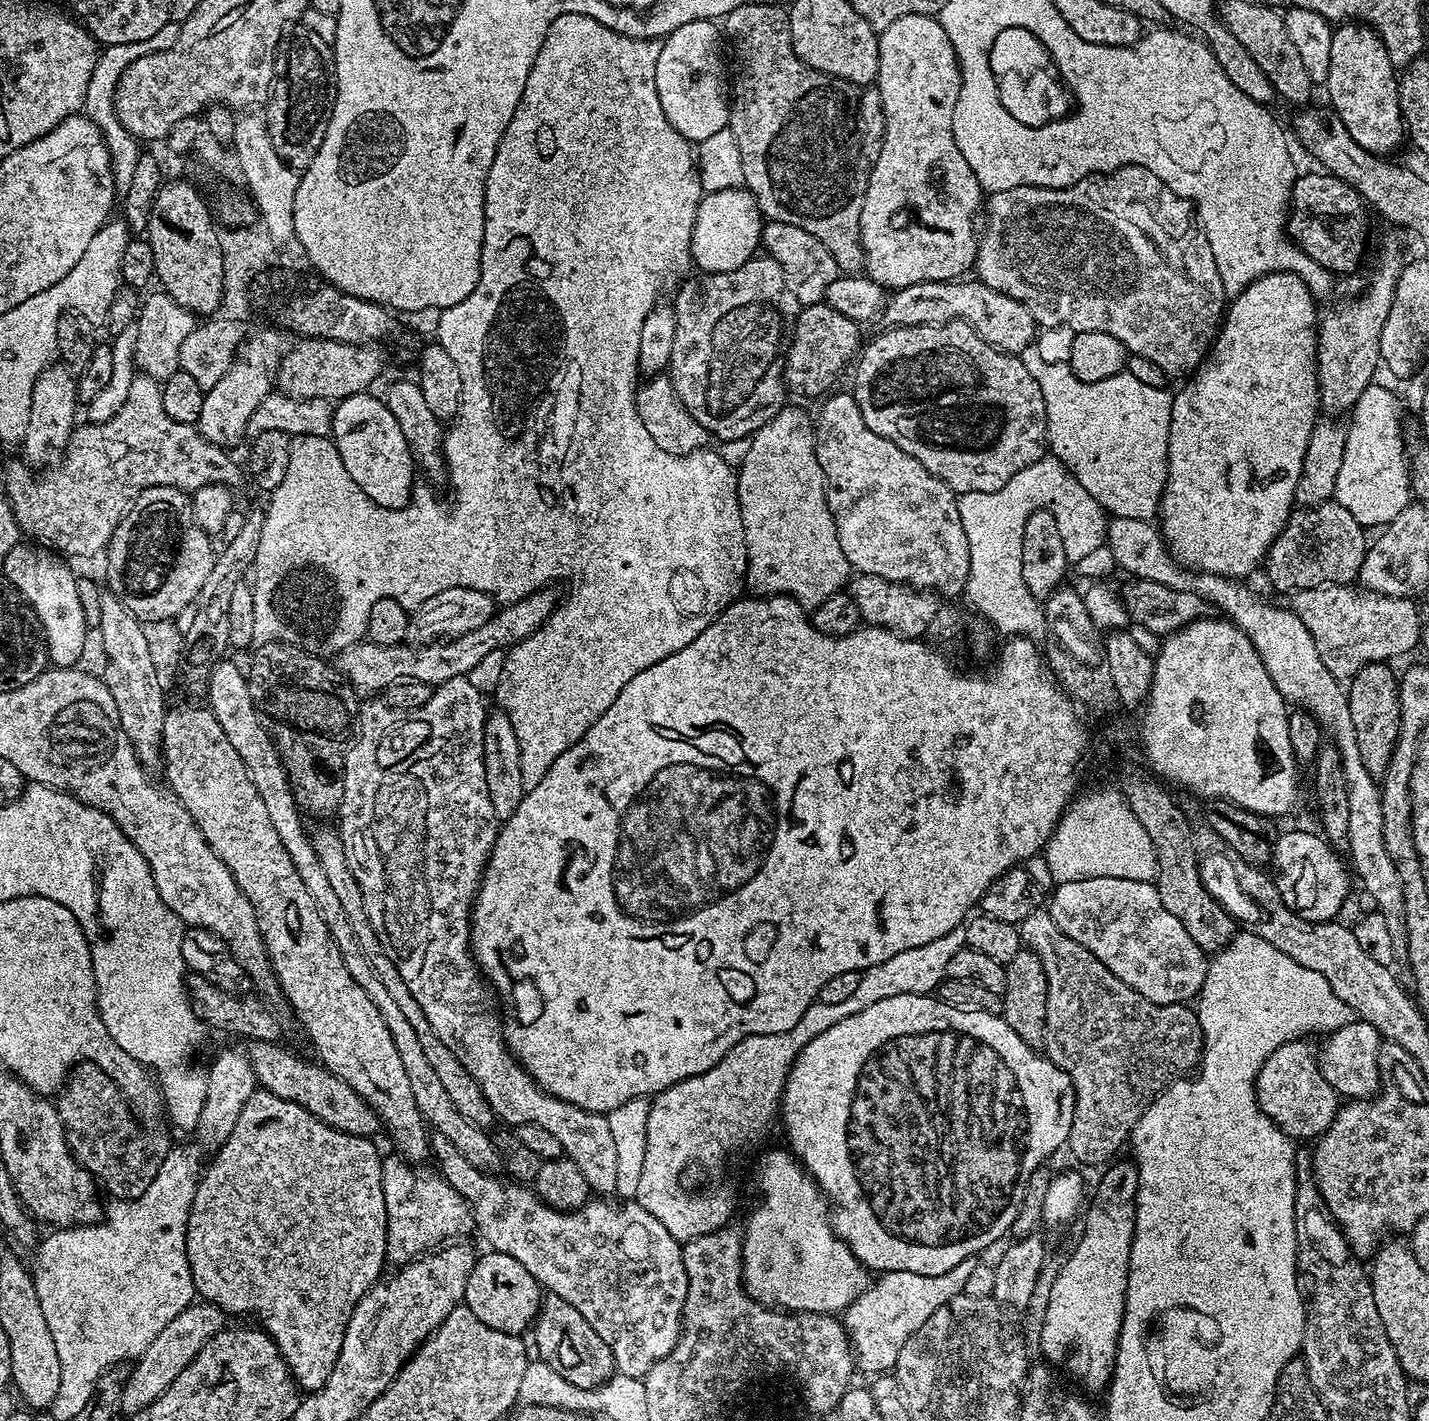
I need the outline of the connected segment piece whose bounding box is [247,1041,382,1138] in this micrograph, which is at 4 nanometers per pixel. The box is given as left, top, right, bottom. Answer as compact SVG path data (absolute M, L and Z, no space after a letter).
M270 1041L253 1043L247 1049L249 1059L252 1060L252 1068L256 1071L257 1085L263 1091L274 1094L278 1098L286 1098L317 1116L322 1122L326 1122L331 1128L337 1128L343 1132L349 1132L355 1136L375 1137L375 1132L381 1131L382 1125L378 1114L361 1098L356 1091L342 1078L338 1078L331 1070L315 1059L303 1060L292 1052L287 1052L282 1044Z

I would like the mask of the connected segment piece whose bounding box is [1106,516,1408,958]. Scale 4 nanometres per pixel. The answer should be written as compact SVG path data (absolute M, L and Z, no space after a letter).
M1113 517L1108 523L1107 547L1114 554L1117 567L1130 573L1135 579L1158 582L1159 585L1170 586L1174 590L1183 592L1193 592L1204 601L1217 604L1221 608L1223 615L1238 625L1250 638L1254 650L1258 650L1258 658L1262 658L1262 666L1266 666L1266 674L1278 686L1278 690L1284 695L1285 701L1289 705L1305 712L1311 712L1315 720L1320 724L1323 735L1331 743L1335 744L1338 754L1342 758L1342 771L1346 774L1346 799L1350 806L1350 834L1348 835L1347 855L1350 854L1350 868L1360 879L1363 891L1370 898L1374 898L1377 909L1383 912L1388 919L1389 932L1393 938L1393 954L1396 958L1407 957L1406 938L1404 937L1404 926L1401 920L1402 913L1402 884L1398 882L1398 870L1394 870L1394 862L1390 858L1390 853L1386 851L1386 838L1382 838L1382 798L1380 797L1380 786L1377 777L1366 770L1366 765L1362 763L1362 754L1358 750L1358 737L1354 735L1354 721L1350 718L1350 706L1348 705L1348 693L1345 685L1322 666L1322 658L1318 654L1318 646L1314 646L1314 638L1310 630L1294 614L1291 607L1279 608L1276 604L1271 604L1268 600L1263 600L1252 588L1247 588L1247 583L1236 578L1218 576L1213 572L1193 572L1177 562L1169 552L1159 529L1151 522L1142 519Z

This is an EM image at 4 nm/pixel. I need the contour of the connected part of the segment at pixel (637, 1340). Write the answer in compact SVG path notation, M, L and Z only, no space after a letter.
M433 1131L431 1133L430 1152L434 1160L436 1156L437 1166L435 1165L435 1167L438 1169L439 1175L444 1177L444 1181L447 1184L454 1186L454 1190L458 1190L458 1194L462 1194L464 1201L472 1207L472 1214L476 1219L474 1224L475 1231L477 1233L480 1231L481 1238L488 1243L487 1247L493 1252L510 1254L510 1258L516 1259L517 1262L522 1262L522 1266L526 1266L526 1270L530 1270L530 1274L534 1274L534 1278L540 1283L541 1289L545 1293L570 1302L570 1306L574 1306L574 1310L578 1310L578 1314L582 1314L582 1318L586 1318L586 1322L590 1322L590 1326L594 1326L594 1334L598 1334L598 1338L602 1338L602 1342L606 1342L606 1346L610 1346L610 1354L614 1354L616 1372L619 1375L642 1378L657 1362L662 1358L666 1358L666 1354L670 1354L670 1350L674 1350L674 1346L680 1337L680 1330L684 1326L686 1286L688 1285L684 1250L681 1241L676 1240L674 1234L670 1234L670 1230L666 1230L666 1226L662 1226L662 1222L658 1222L658 1218L654 1218L654 1214L650 1214L650 1210L646 1210L635 1200L625 1200L611 1204L608 1201L611 1199L608 1198L590 1198L577 1212L559 1212L549 1208L546 1204L537 1203L535 1205L536 1220L492 1220L495 1216L502 1215L504 1207L508 1204L508 1196L504 1193L503 1186L496 1181L497 1177L478 1170L478 1166L470 1166L470 1162L466 1162L466 1158L462 1158L462 1154L458 1151L458 1146L454 1146L454 1142L450 1142L450 1138L446 1138L446 1134L441 1132Z

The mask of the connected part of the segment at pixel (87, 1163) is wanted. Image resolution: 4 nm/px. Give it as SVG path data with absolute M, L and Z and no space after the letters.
M83 1060L68 1073L64 1087L59 1089L54 1103L65 1128L65 1140L73 1158L93 1176L105 1193L108 1191L116 1200L133 1200L144 1193L150 1182L154 1182L158 1166L162 1166L170 1147L168 1136L164 1132L143 1132L140 1129L139 1122L132 1117L133 1105L129 1097L124 1095L120 1085L110 1078L110 1074L106 1074L106 1070Z

